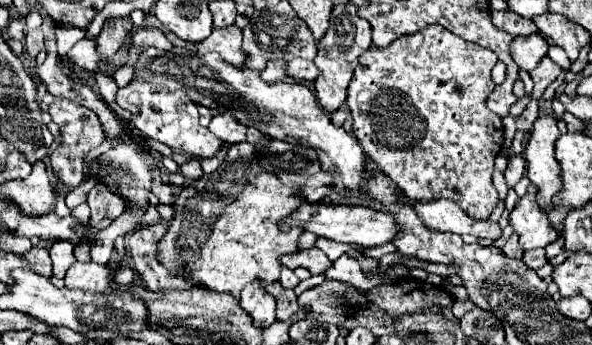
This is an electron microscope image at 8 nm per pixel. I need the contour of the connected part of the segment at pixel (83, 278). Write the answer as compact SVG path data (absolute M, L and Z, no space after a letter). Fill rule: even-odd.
M75 262L65 274L65 286L77 290L107 290L113 278L113 268L95 262Z

